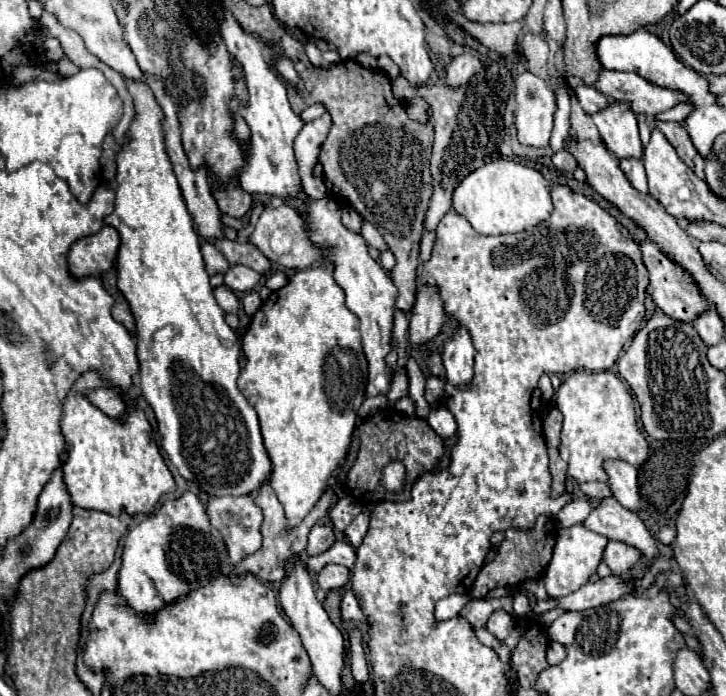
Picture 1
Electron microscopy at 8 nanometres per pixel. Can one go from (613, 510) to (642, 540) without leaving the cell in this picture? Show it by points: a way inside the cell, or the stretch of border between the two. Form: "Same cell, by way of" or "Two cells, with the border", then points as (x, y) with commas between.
Same cell, by way of (632, 521)

